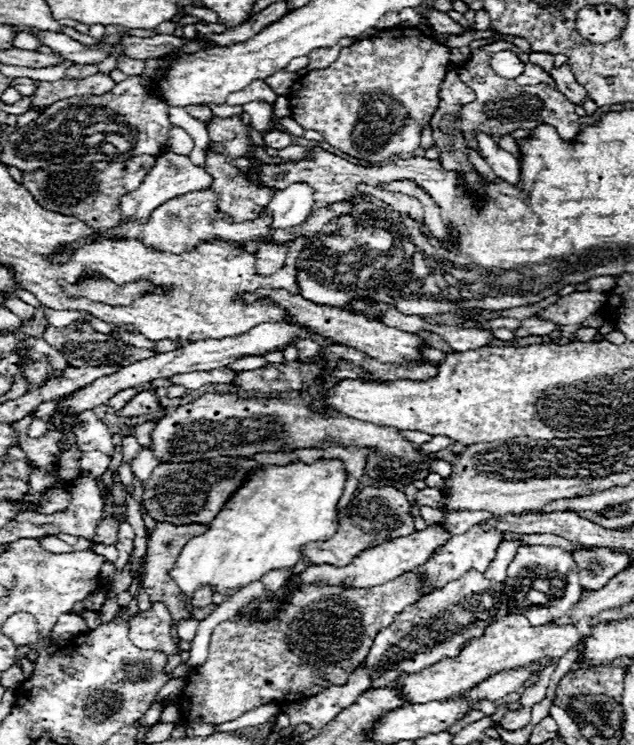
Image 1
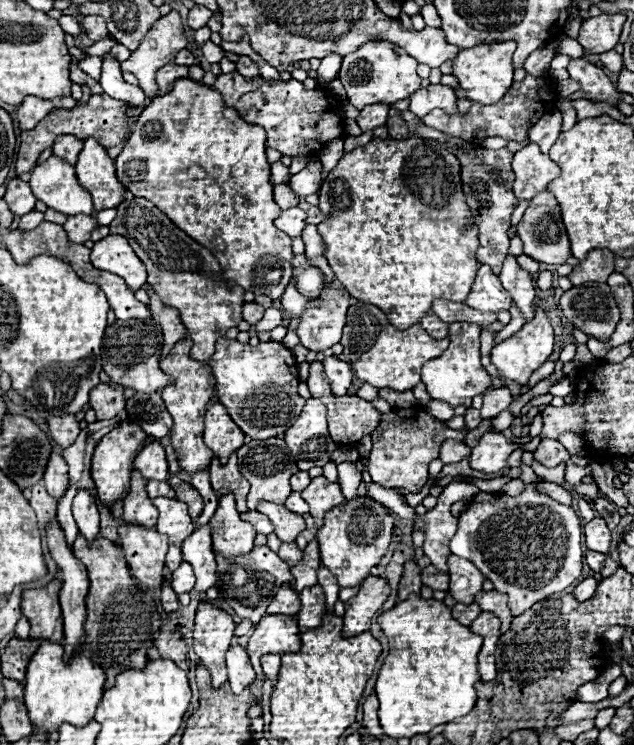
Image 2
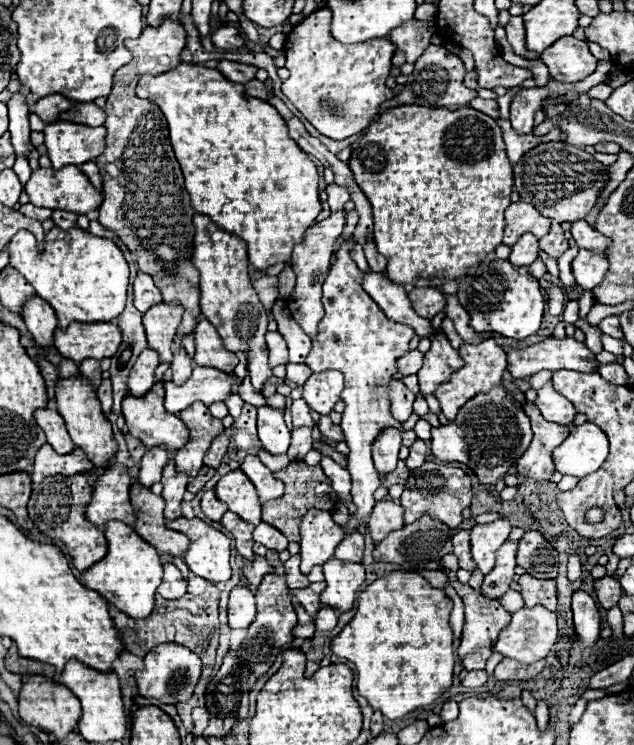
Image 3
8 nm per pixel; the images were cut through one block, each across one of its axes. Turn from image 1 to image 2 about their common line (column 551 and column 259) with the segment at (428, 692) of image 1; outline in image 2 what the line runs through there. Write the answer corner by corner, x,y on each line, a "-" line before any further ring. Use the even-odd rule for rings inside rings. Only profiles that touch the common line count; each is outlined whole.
280,614
264,616
252,638
248,640
248,656
257,675
262,674
260,656
264,654
286,654
300,650
300,630
296,618
286,618

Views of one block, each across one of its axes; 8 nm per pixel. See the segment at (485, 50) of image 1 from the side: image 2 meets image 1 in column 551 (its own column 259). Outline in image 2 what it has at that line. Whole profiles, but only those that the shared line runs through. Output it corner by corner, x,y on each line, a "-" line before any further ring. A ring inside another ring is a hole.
238,72
220,74
210,88
222,94
226,106
230,106
230,94
242,94
234,104
234,110
248,124
264,126
266,144
270,148
276,148
284,156
310,156
310,152
314,154
322,150
322,144
344,136
342,100
322,88
306,90
298,80
280,80
276,84
270,84
262,78
244,78

